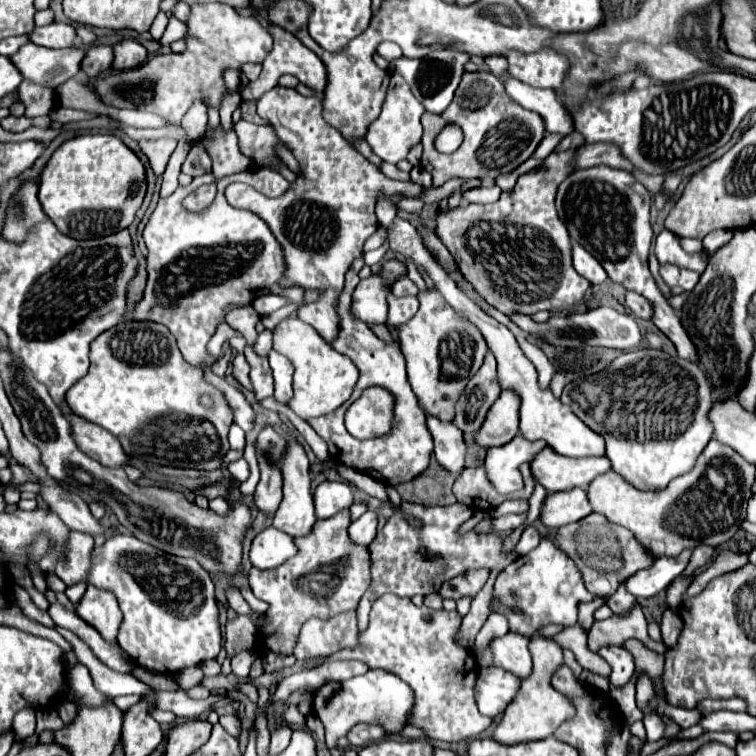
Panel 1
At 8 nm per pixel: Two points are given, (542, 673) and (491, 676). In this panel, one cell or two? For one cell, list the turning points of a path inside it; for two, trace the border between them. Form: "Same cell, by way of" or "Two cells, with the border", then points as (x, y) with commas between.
Two cells, with the border (500, 717), (505, 713), (507, 706), (509, 706), (509, 704), (516, 698), (517, 692), (520, 690), (521, 687), (522, 679)

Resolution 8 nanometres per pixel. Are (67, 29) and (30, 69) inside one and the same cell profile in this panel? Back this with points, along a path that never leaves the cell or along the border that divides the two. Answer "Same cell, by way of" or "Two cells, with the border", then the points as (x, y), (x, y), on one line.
Two cells, with the border (30, 41), (33, 42), (33, 44), (38, 44), (39, 46), (44, 46), (45, 48), (52, 48), (57, 50), (63, 48), (72, 48), (78, 45)

